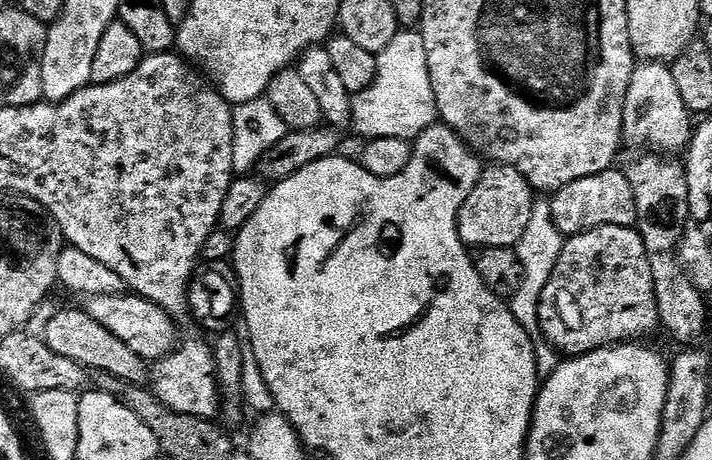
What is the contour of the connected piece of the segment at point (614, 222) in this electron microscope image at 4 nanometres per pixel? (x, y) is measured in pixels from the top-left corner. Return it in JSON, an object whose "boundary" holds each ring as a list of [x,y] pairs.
{"boundary":[[[616,170],[570,182],[551,197],[550,205],[554,226],[564,238],[598,227],[629,227],[638,216],[633,205],[633,187],[628,183],[627,175],[619,176]]]}

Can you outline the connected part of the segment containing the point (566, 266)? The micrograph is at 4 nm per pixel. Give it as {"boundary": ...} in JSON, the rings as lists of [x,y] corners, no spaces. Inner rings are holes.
{"boundary":[[[616,252],[612,256],[564,256],[564,264],[556,264],[546,290],[542,290],[538,313],[538,325],[545,338],[568,358],[586,356],[629,338],[640,338],[643,332],[655,329],[659,319],[647,252],[643,256],[616,256]]]}

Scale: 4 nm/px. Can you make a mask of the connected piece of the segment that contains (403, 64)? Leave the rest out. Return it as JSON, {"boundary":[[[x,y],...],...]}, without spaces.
{"boundary":[[[416,30],[397,31],[395,38],[376,56],[376,77],[364,92],[355,93],[352,101],[351,123],[359,120],[429,120],[435,125],[438,120],[434,86],[430,82],[428,55],[424,39]]]}

